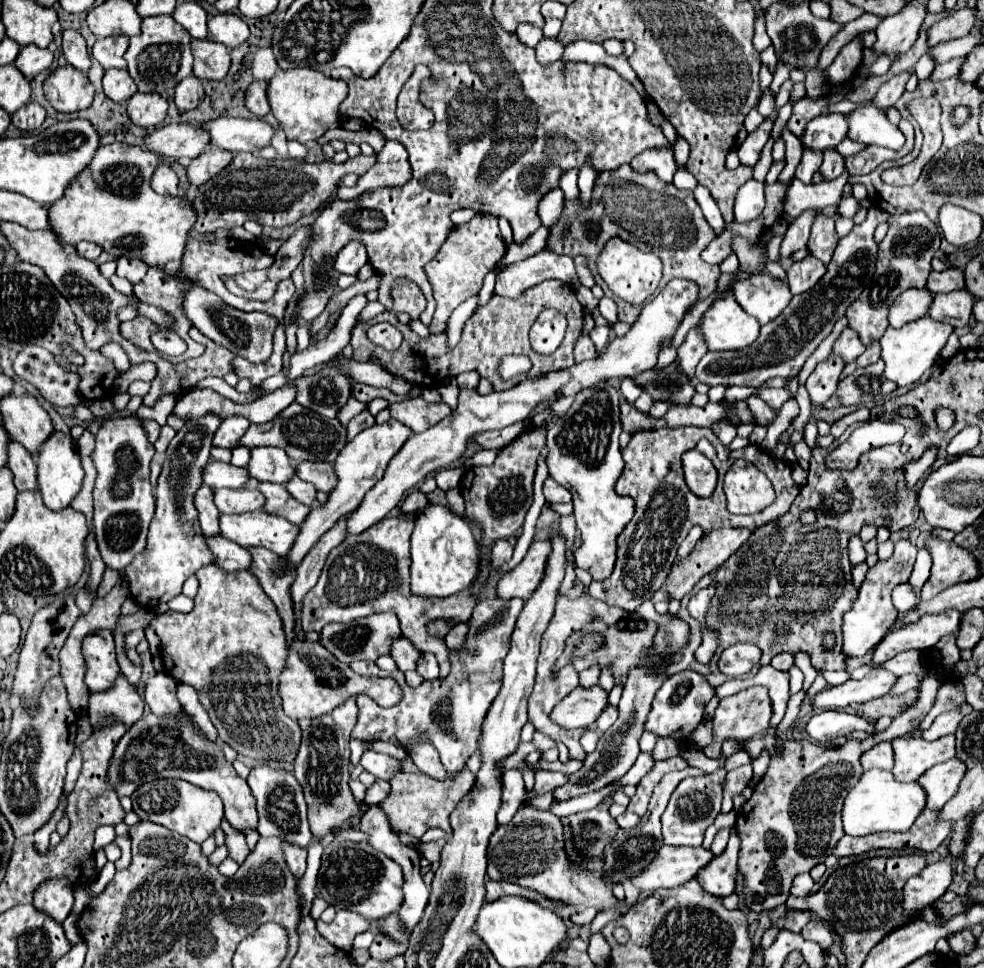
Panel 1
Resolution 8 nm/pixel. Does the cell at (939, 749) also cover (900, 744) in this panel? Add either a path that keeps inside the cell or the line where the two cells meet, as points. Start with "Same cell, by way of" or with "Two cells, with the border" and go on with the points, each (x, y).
Same cell, by way of (919, 751)

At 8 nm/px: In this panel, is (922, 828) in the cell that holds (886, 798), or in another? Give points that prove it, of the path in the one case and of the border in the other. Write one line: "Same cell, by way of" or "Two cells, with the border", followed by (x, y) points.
Two cells, with the border (845, 835), (859, 838), (868, 836), (868, 834), (877, 834), (878, 832), (903, 832), (909, 830), (925, 807)

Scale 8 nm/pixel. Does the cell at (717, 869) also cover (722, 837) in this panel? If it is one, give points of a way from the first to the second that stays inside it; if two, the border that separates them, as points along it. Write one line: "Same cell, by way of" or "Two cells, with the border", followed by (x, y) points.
Two cells, with the border (714, 856), (719, 856), (720, 854), (722, 854), (722, 852), (726, 851), (727, 845), (729, 844), (729, 839), (731, 838), (731, 833), (735, 831)

